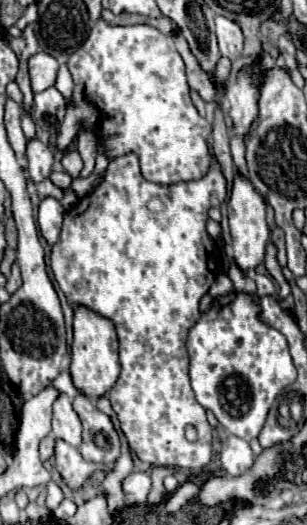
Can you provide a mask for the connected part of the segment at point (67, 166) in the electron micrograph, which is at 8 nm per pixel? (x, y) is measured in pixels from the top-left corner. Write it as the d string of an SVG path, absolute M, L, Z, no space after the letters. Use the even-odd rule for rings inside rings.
M72 149L72 151L68 151L68 153L64 155L62 165L64 165L64 171L66 171L72 179L78 179L78 175L80 175L80 171L82 171L82 159L80 159L80 155L78 155L76 149Z

